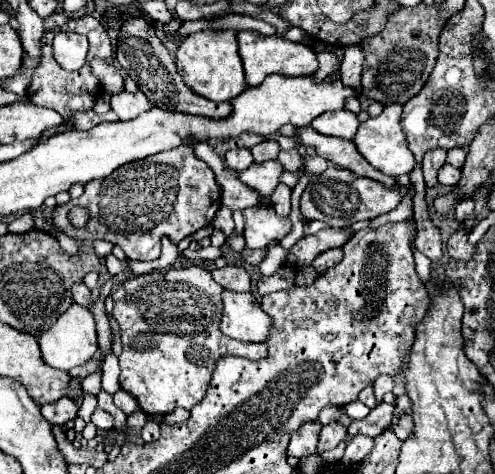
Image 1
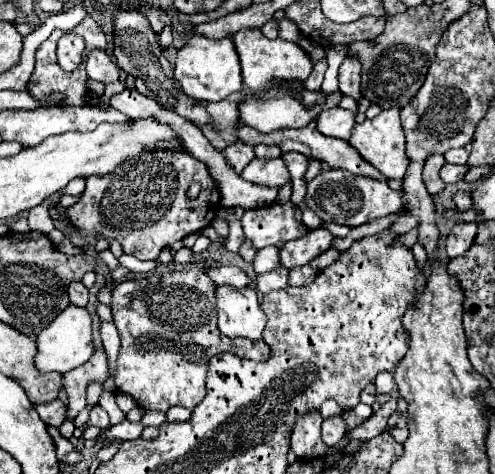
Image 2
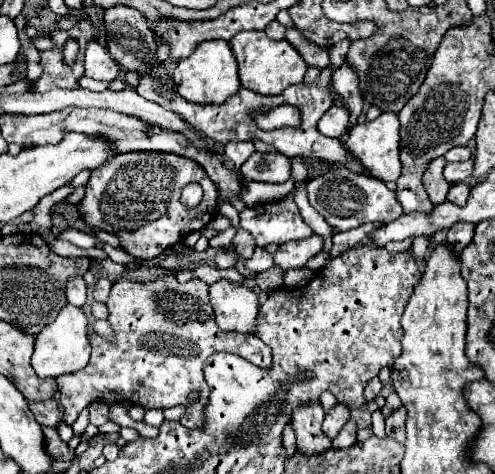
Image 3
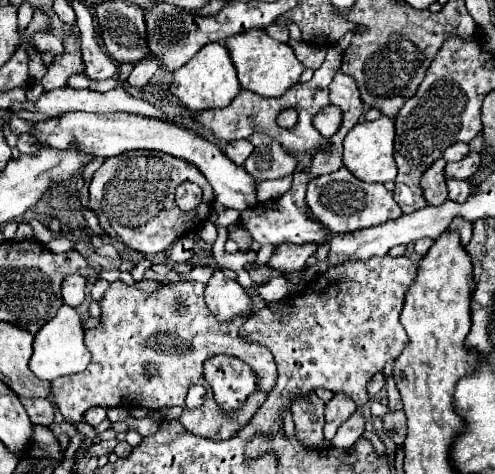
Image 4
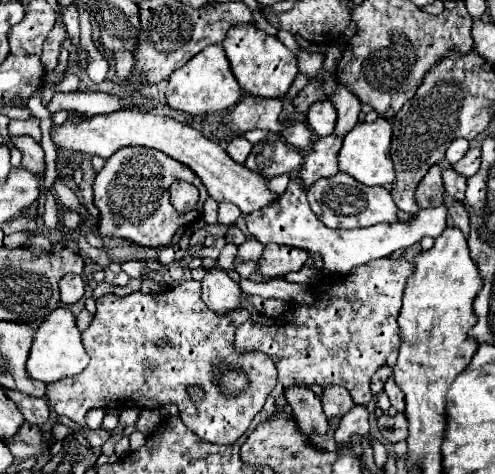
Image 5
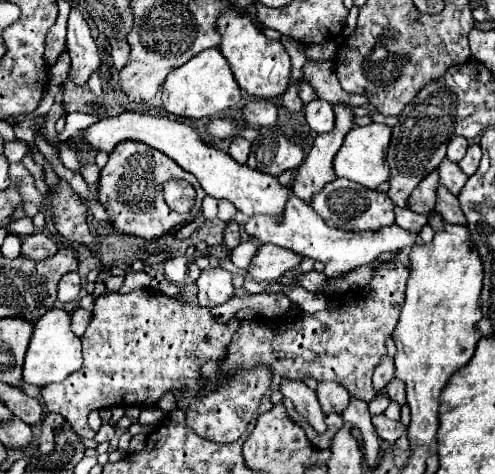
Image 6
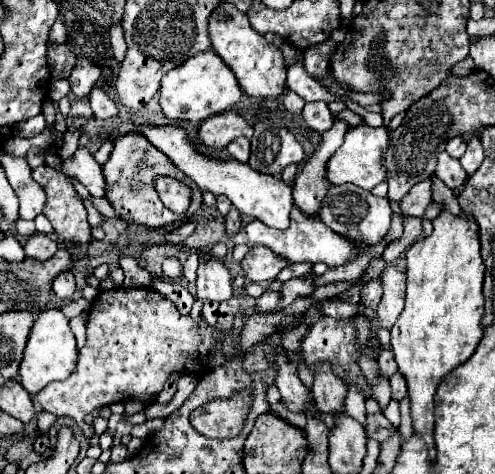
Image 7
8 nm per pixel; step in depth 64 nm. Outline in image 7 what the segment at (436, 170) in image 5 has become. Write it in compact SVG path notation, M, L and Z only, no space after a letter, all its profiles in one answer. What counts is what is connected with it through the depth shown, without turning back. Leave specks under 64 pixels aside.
M432 178L416 184L416 188L408 192L400 208L402 208L402 214L406 216L422 216L430 204L432 204Z

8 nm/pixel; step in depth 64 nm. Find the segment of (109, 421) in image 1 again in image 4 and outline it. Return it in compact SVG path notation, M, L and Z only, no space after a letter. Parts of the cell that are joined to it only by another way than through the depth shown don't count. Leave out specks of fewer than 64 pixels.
M92 406L84 416L86 416L86 422L88 422L90 426L98 426L100 422L106 420L106 410L104 410L102 406Z

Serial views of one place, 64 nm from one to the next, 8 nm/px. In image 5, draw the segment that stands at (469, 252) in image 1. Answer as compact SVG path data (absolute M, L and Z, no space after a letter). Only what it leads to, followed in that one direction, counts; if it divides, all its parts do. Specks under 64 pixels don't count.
M444 200L444 204L448 204L448 208L452 208L452 212L448 212L448 226L450 228L460 228L464 236L470 234L470 220L468 220L468 214L464 212L462 204L456 202L456 200Z

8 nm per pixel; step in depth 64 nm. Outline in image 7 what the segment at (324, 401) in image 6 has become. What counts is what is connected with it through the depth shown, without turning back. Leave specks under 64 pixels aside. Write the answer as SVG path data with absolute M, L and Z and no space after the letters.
M324 364L324 368L316 368L314 372L312 394L320 412L334 414L344 408L346 384L338 376L332 376L332 372L328 372L328 366Z

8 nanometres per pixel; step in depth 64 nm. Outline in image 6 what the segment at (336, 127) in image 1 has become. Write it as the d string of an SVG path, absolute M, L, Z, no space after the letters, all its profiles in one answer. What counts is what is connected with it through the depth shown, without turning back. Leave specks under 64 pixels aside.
M312 100L304 106L304 116L308 126L316 132L316 134L326 134L334 128L334 110L332 104L328 104L326 100Z

